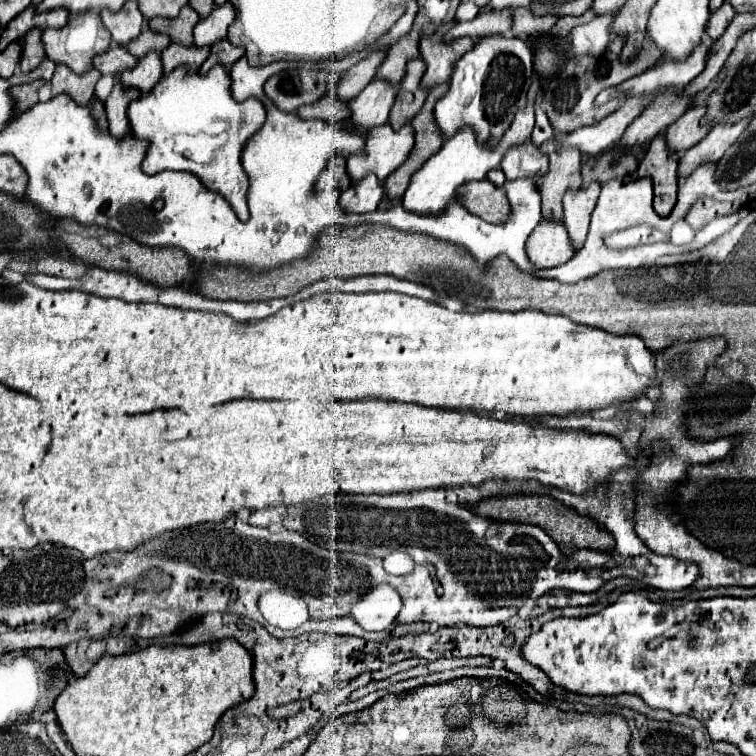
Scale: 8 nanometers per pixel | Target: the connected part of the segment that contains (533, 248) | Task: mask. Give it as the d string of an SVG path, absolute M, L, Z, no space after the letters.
M542 219L526 241L526 253L532 265L538 269L550 269L572 259L574 249L562 223Z

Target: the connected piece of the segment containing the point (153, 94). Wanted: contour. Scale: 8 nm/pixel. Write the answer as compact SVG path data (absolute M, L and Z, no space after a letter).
M222 65L212 67L208 75L198 75L186 67L176 67L172 73L164 75L148 95L142 95L138 101L132 101L128 107L128 121L130 121L132 135L140 141L148 141L148 151L142 159L142 171L146 175L154 175L166 169L194 173L202 179L202 183L208 189L222 193L232 203L232 209L242 221L250 219L250 211L246 203L250 181L242 167L242 151L248 139L252 139L252 135L260 131L264 119L266 119L266 111L258 99L246 99L242 103L236 103L232 99L230 75Z

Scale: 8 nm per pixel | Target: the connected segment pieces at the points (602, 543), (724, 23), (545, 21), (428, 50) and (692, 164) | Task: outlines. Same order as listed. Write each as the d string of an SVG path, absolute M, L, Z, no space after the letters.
M516 495L516 497L496 497L496 499L486 499L482 501L478 507L476 507L476 513L480 515L486 515L486 517L492 517L492 519L498 519L498 521L516 521L516 523L530 523L530 525L538 525L542 527L558 545L562 543L564 547L590 547L590 549L612 549L614 547L614 539L610 533L602 531L590 517L580 517L576 511L570 511L566 505L562 505L558 501L558 507L556 503L552 505L554 501L550 497L538 497L538 495Z
M724 1L722 7L720 7L716 13L710 15L710 21L708 21L708 27L706 27L708 37L710 37L712 41L720 39L722 33L726 31L726 27L728 27L728 23L732 21L732 17L734 17L734 9L732 9L730 3Z
M514 9L512 11L512 33L516 37L526 37L526 35L536 35L536 33L546 33L554 27L558 17L534 17L530 9Z
M426 35L420 39L420 57L426 63L424 77L420 81L422 89L432 89L436 85L448 83L452 75L452 65L474 47L472 39L456 39L444 43L440 35Z
M742 119L736 125L716 125L700 143L688 149L678 161L678 177L688 177L698 165L718 163L724 151L738 139L738 135L748 127L750 119Z

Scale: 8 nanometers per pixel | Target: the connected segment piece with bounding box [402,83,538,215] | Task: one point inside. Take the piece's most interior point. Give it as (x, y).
(435, 185)

